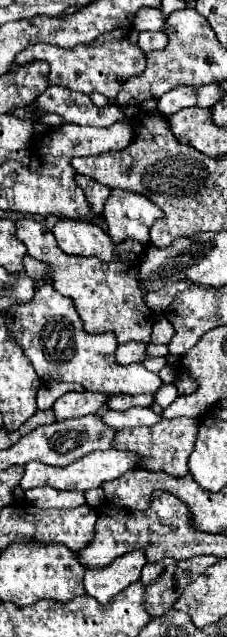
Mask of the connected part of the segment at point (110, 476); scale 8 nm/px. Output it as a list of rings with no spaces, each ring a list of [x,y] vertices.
[[[106,450],[106,452],[92,452],[82,456],[80,460],[60,468],[60,466],[46,466],[42,462],[28,462],[24,466],[24,478],[20,482],[20,486],[24,490],[28,488],[36,488],[36,486],[52,486],[56,490],[88,490],[88,488],[98,488],[102,482],[106,480],[114,480],[118,476],[122,476],[128,470],[138,468],[138,456],[134,456],[134,452],[122,452],[122,450]]]

